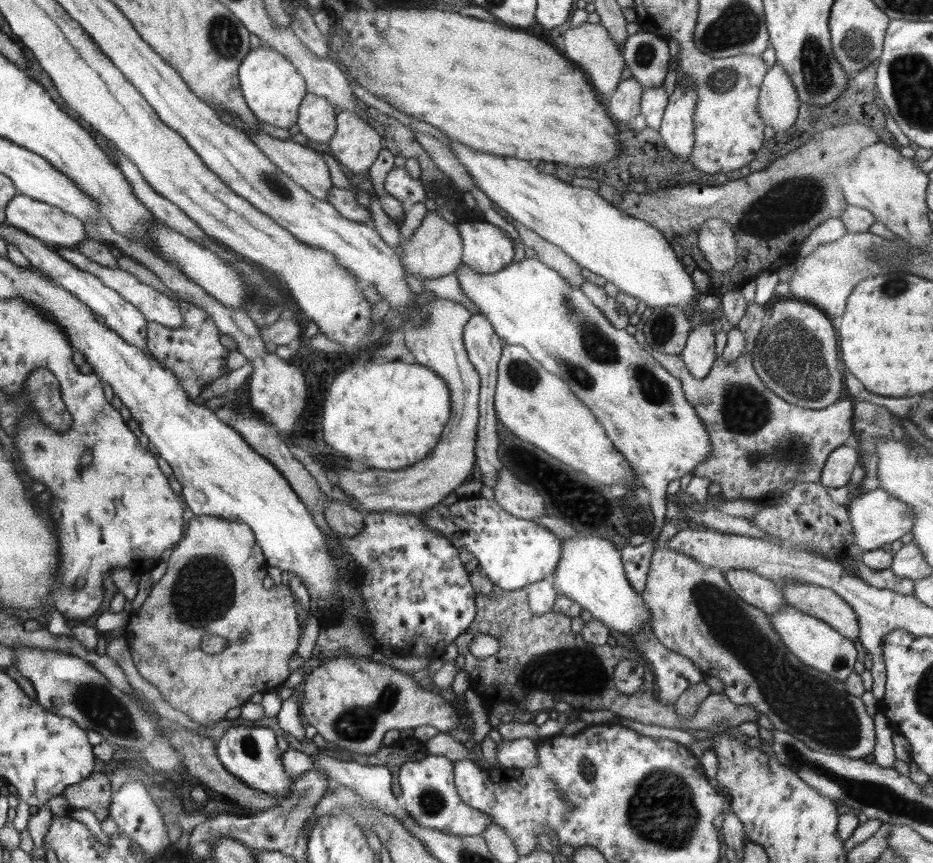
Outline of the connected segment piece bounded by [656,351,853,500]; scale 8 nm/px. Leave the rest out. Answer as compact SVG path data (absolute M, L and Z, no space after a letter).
M658 351L656 362L682 382L686 399L698 414L698 418L702 419L710 436L712 454L706 456L706 460L702 460L702 464L698 464L692 474L720 484L720 495L724 499L771 498L778 487L788 482L818 483L826 457L834 451L834 448L843 446L853 433L853 406L849 399L840 399L821 410L789 404L773 394L762 383L753 368L751 354L743 353L738 360L730 363L726 363L722 356L718 356L710 373L703 380L697 380L688 373L681 355L664 354Z

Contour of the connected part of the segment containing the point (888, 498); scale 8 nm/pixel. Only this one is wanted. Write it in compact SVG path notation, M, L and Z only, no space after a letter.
M878 487L874 490L864 491L858 497L852 498L848 506L848 515L852 530L854 530L854 546L862 552L881 548L884 544L890 544L898 540L907 532L912 532L914 520L908 506L905 506L890 492Z

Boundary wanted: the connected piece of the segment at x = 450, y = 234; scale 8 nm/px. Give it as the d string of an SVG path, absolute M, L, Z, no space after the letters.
M428 211L414 234L402 244L401 261L405 271L418 280L455 274L462 265L462 238L456 224L450 224L436 211Z

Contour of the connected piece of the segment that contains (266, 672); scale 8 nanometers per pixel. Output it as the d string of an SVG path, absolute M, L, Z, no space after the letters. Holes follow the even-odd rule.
M195 515L194 518L187 522L184 536L172 548L168 567L162 578L153 584L151 592L146 597L143 604L132 611L126 617L124 635L128 641L129 648L132 655L132 660L136 665L140 676L144 680L152 683L160 691L160 694L172 708L179 710L182 714L186 714L190 720L198 722L202 726L214 725L223 720L226 712L230 708L241 707L244 703L251 700L254 693L266 693L274 690L276 687L282 685L290 676L290 668L288 666L290 657L297 653L300 644L300 621L298 621L298 613L301 611L298 605L298 600L289 585L273 585L270 589L264 588L262 582L266 575L268 575L268 564L263 555L262 549L256 543L254 531L250 529L250 525L238 521L223 520L222 518L214 516ZM205 634L214 634L226 640L226 648L220 654L206 654L201 650L202 636Z

